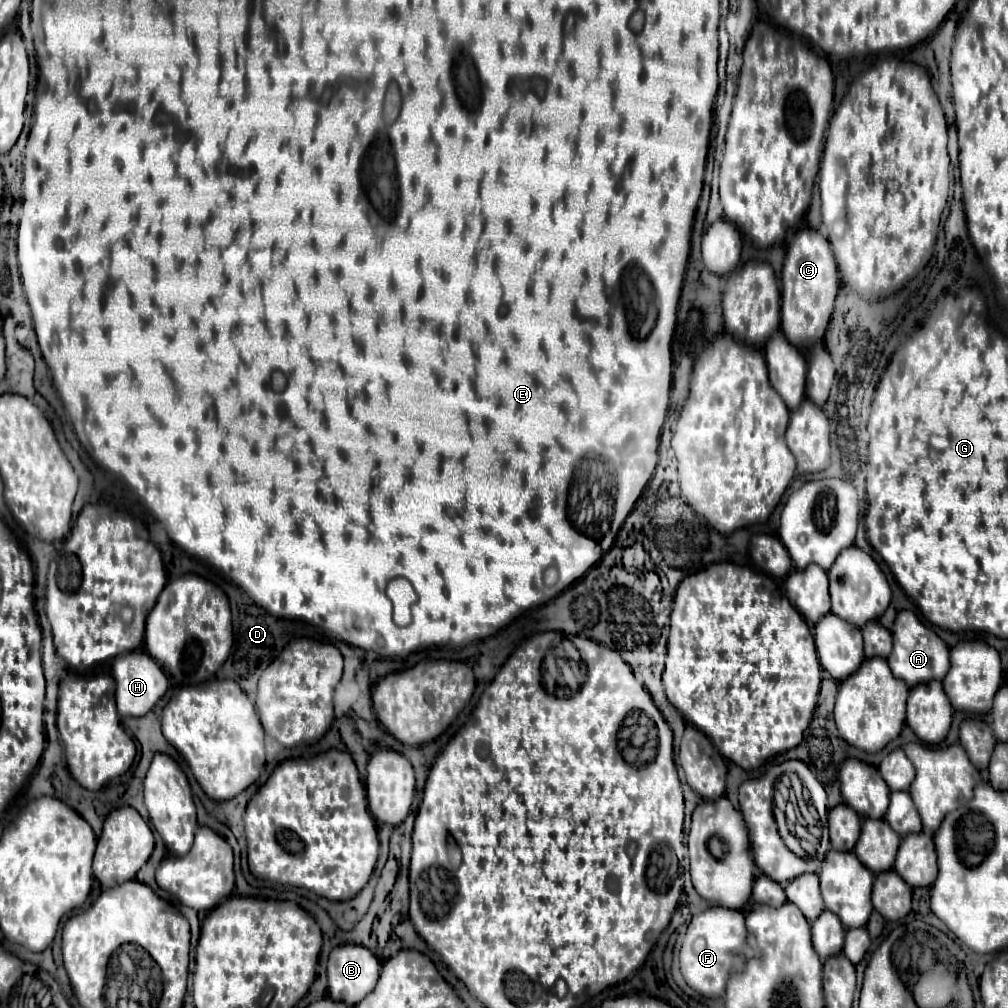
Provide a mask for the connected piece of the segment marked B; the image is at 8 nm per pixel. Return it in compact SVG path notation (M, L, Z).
M336 946L328 958L328 996L356 1006L380 978L378 958L364 946Z

